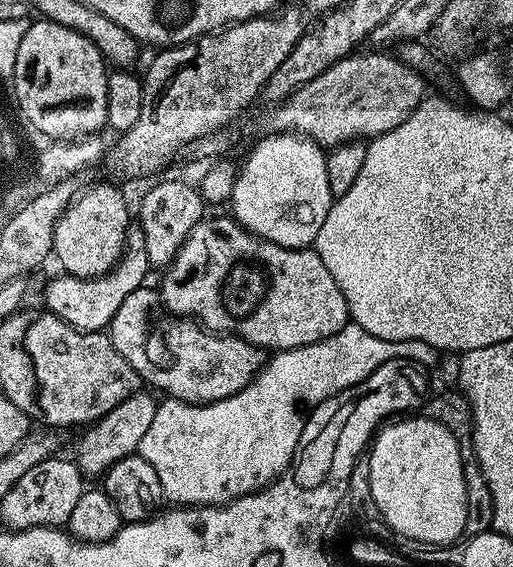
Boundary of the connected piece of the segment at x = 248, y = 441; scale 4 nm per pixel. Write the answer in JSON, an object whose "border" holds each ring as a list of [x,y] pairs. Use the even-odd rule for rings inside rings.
{"border":[[[348,323],[331,338],[323,338],[319,342],[311,342],[298,348],[283,348],[272,353],[273,356],[264,361],[257,377],[239,394],[231,394],[231,398],[223,398],[210,404],[185,404],[182,400],[165,398],[155,410],[155,418],[144,434],[138,448],[138,455],[151,463],[155,474],[159,474],[162,493],[173,499],[177,506],[220,506],[230,504],[252,492],[265,488],[276,480],[290,464],[299,446],[299,438],[305,429],[305,422],[310,411],[322,404],[327,398],[363,382],[383,362],[392,360],[410,360],[422,368],[432,369],[432,364],[439,359],[436,348],[427,346],[427,342],[418,340],[388,340],[375,338],[375,334],[367,334],[363,326]]]}

